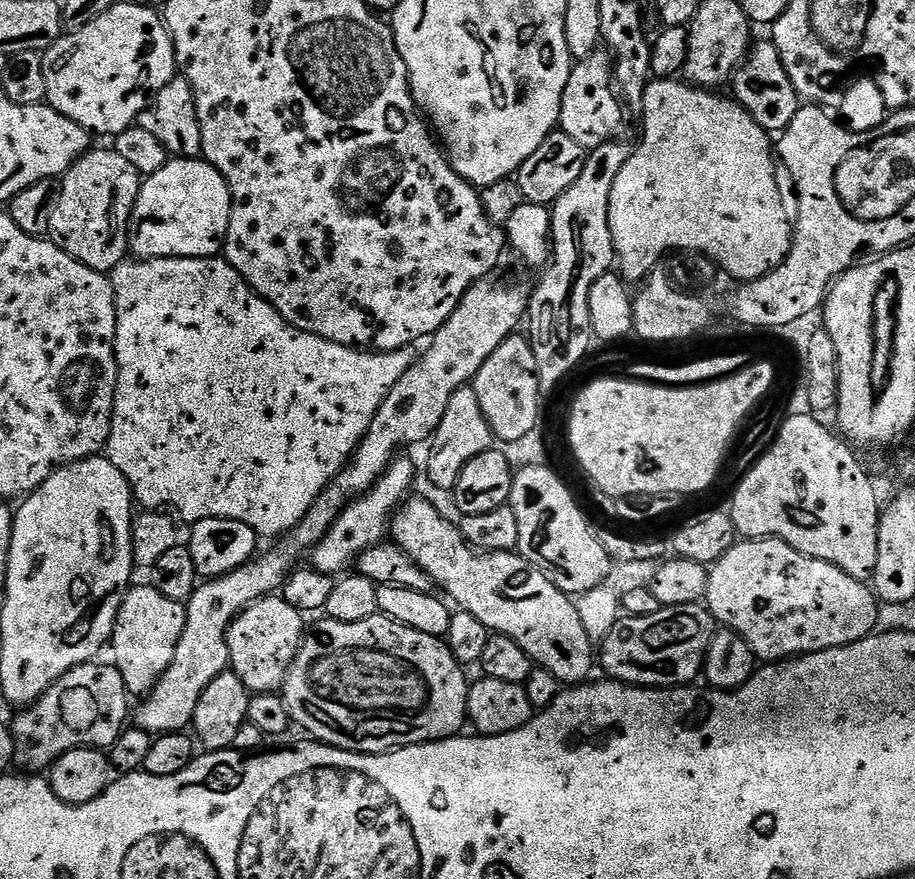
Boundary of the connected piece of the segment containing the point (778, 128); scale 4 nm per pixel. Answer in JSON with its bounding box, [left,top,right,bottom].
[730,39,802,134]

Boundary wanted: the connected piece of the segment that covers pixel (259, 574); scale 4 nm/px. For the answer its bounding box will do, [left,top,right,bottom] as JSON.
[139,278,529,734]

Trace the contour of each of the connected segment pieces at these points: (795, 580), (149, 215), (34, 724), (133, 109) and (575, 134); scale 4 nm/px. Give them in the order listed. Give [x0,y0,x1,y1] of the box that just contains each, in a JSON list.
[[706,538,879,662],[128,159,232,261],[10,662,130,774],[43,3,177,138],[559,50,623,150]]

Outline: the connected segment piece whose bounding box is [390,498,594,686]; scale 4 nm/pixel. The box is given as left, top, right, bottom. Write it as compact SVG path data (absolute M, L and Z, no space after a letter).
M408 498L401 503L400 507L396 509L390 521L390 536L395 544L405 552L423 571L430 577L433 585L437 589L445 588L448 591L447 599L453 605L459 606L463 611L474 614L474 618L478 618L478 622L482 622L482 626L488 628L489 633L499 634L502 636L509 636L514 642L518 642L518 646L522 646L522 650L526 650L526 654L532 659L533 665L545 668L550 674L554 674L554 678L559 680L561 685L575 686L583 684L589 679L588 676L592 672L592 664L594 668L594 641L588 637L586 630L582 630L582 620L578 618L578 610L574 603L573 597L569 593L558 590L558 586L554 586L554 582L550 582L550 578L546 578L546 574L542 574L534 566L530 566L530 562L526 562L515 551L509 550L507 552L480 552L473 548L463 536L460 535L459 527L455 523L451 524L448 520L443 520L440 517L440 512L428 500L412 500Z

